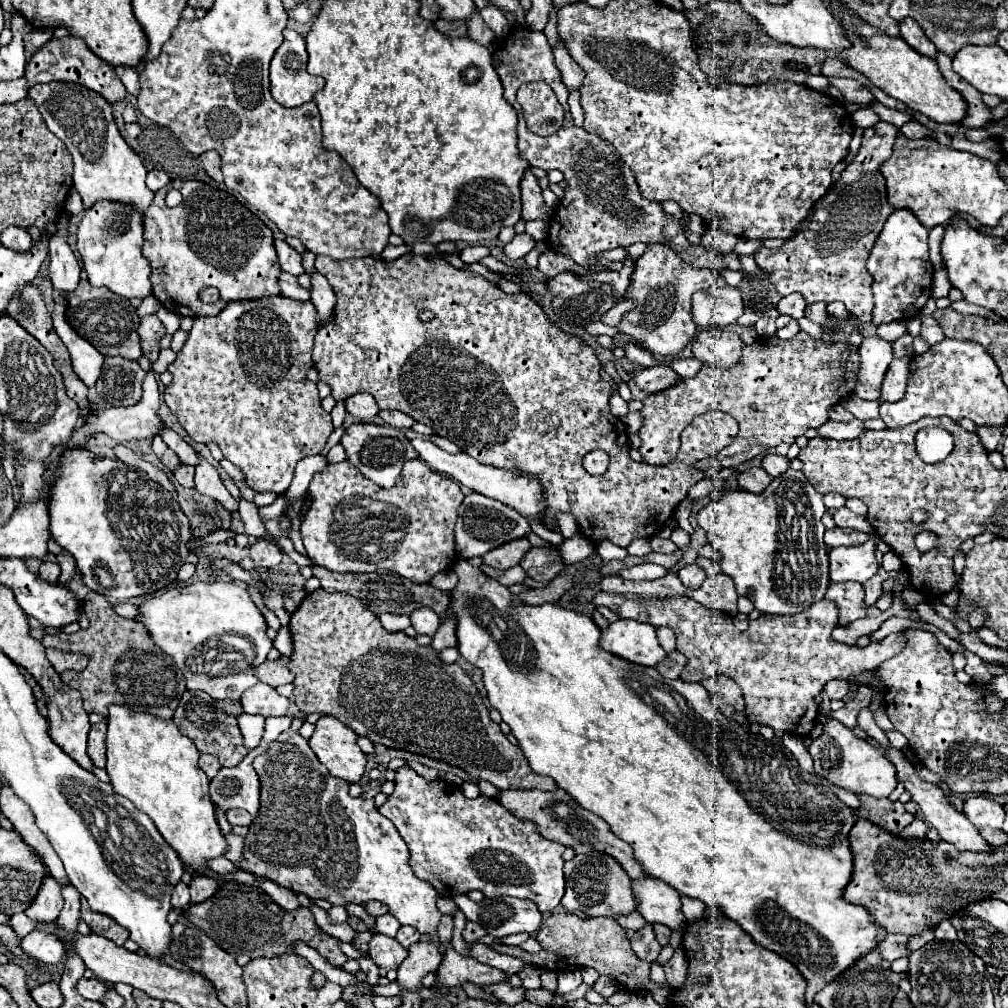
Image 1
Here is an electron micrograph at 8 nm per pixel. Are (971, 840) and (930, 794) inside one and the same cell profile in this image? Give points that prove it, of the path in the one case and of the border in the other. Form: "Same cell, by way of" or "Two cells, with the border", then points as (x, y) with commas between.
Same cell, by way of (952, 815)

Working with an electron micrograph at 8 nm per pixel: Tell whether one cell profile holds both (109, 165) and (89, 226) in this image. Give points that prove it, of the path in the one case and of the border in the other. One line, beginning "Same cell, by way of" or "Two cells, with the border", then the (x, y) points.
Two cells, with the border (85, 209), (90, 208), (93, 204), (98, 203), (98, 201), (116, 201), (116, 203), (130, 204), (132, 207), (137, 207), (143, 212)

